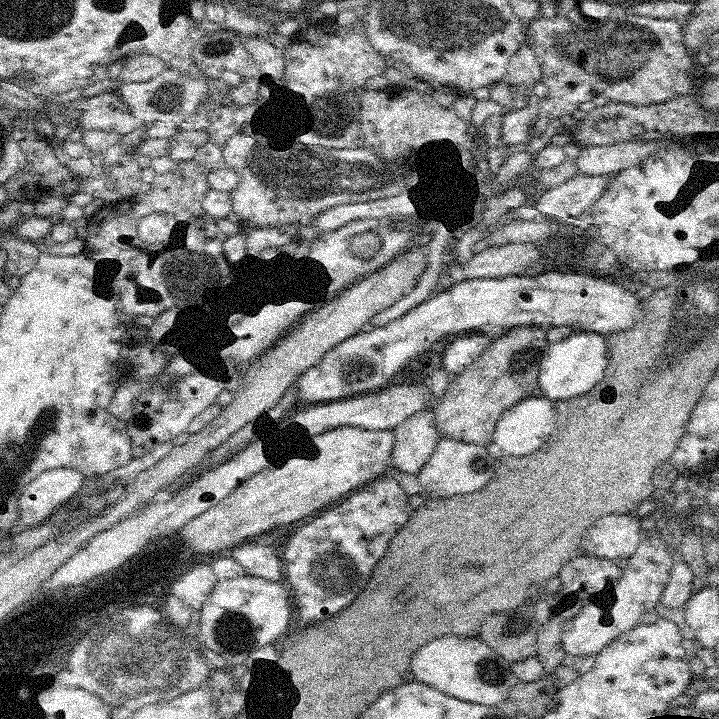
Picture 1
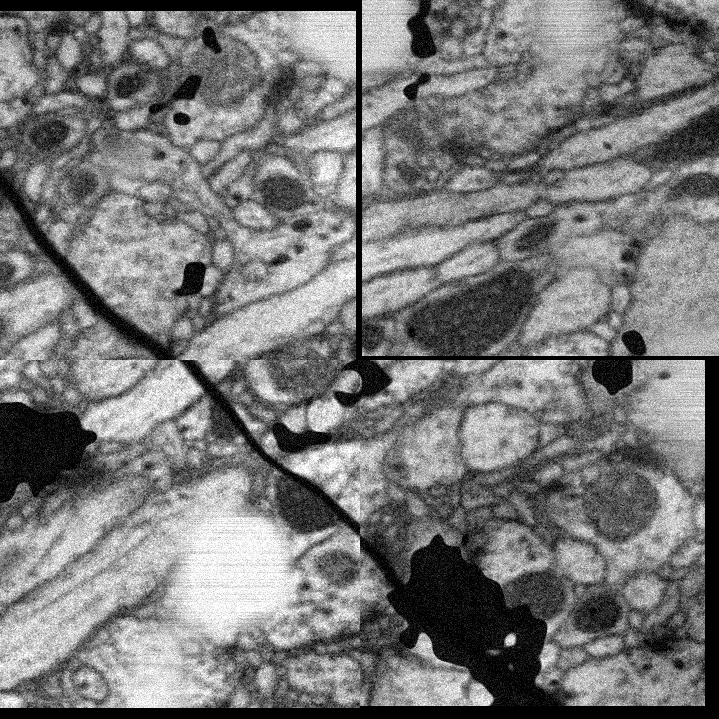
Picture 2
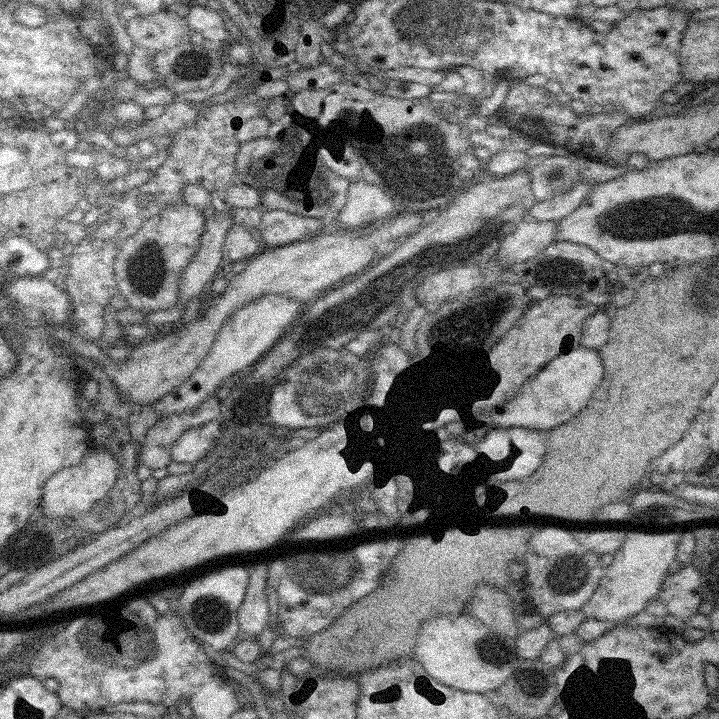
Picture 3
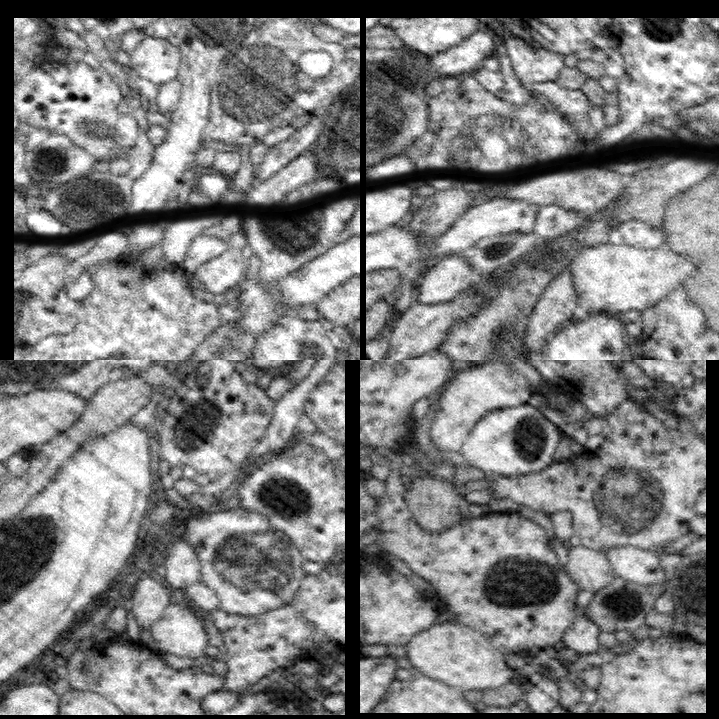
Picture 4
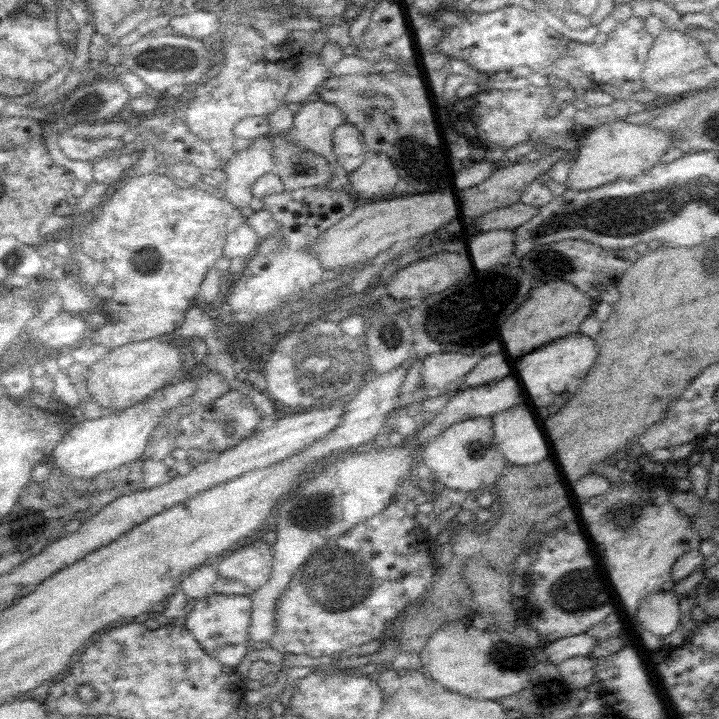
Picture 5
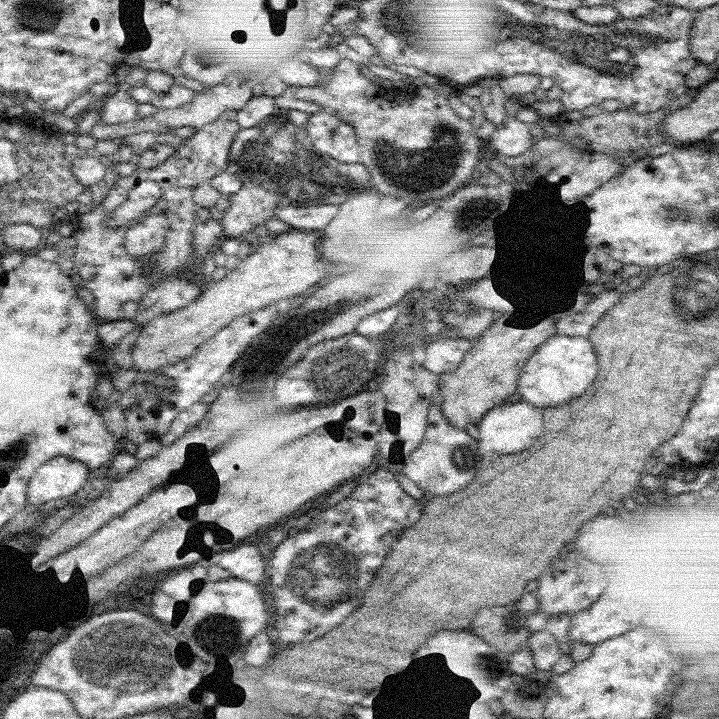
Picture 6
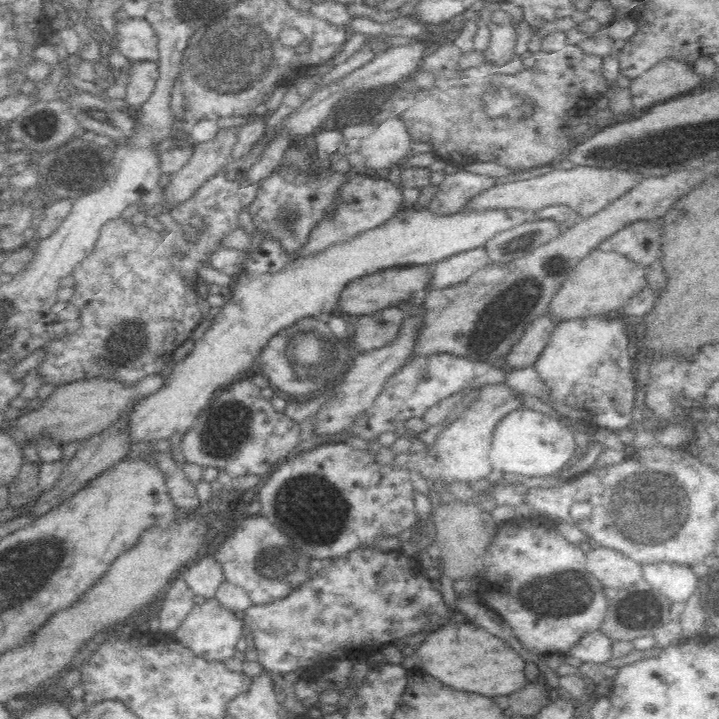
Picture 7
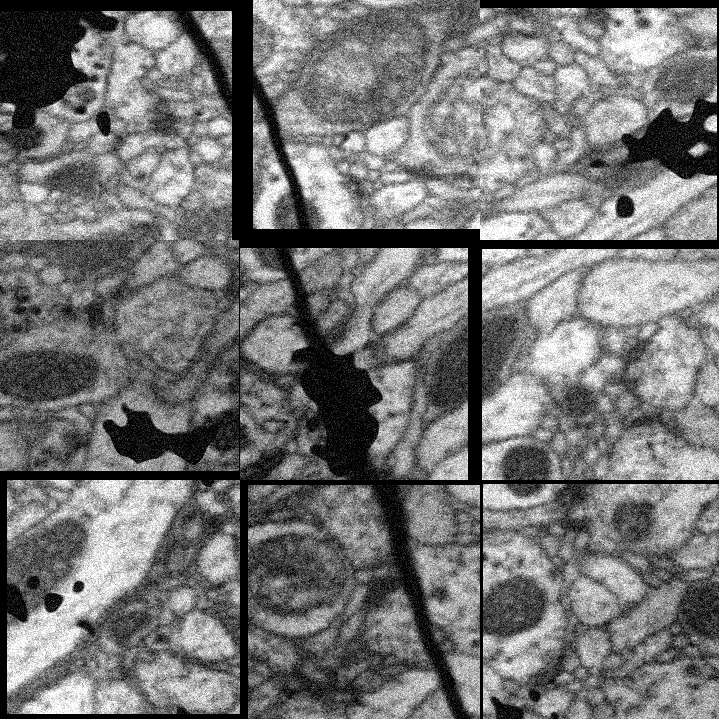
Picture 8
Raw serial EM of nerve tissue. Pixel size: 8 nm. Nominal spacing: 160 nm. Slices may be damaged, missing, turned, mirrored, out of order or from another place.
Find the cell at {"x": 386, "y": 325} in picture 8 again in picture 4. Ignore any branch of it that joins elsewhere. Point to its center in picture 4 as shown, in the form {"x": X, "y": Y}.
{"x": 448, "y": 277}

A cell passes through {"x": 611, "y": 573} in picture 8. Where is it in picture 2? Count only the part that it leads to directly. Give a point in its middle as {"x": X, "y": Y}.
{"x": 645, "y": 592}

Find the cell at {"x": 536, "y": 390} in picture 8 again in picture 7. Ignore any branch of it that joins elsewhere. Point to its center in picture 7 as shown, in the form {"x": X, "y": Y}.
{"x": 460, "y": 454}

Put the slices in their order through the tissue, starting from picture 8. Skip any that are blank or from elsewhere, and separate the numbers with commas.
8, 4, 7, 2, 5, 3, 6, 1

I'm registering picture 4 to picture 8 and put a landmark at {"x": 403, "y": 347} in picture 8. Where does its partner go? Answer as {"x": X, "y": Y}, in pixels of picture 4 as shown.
{"x": 443, "y": 334}

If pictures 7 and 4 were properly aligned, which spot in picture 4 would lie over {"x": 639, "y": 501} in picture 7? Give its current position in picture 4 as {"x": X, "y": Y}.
{"x": 616, "y": 493}

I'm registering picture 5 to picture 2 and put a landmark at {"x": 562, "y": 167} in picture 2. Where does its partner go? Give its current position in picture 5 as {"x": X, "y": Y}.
{"x": 552, "y": 170}

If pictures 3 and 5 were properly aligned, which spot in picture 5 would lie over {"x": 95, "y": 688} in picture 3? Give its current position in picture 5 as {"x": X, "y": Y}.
{"x": 101, "y": 703}

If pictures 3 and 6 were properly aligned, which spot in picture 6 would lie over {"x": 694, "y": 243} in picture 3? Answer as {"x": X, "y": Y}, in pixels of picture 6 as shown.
{"x": 693, "y": 234}

